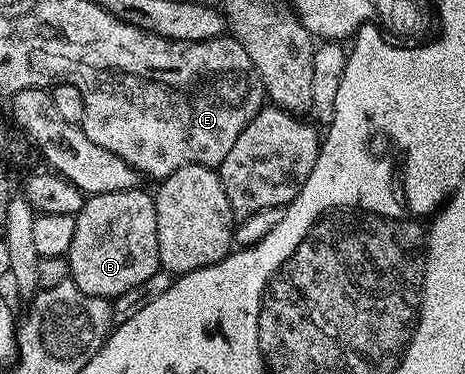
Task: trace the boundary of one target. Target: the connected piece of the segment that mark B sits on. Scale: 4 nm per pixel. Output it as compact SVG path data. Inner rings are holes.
M148 189L104 192L87 197L80 212L74 215L76 233L68 261L69 281L88 292L88 296L116 299L124 292L144 284L162 265L156 240L156 208L153 193Z

